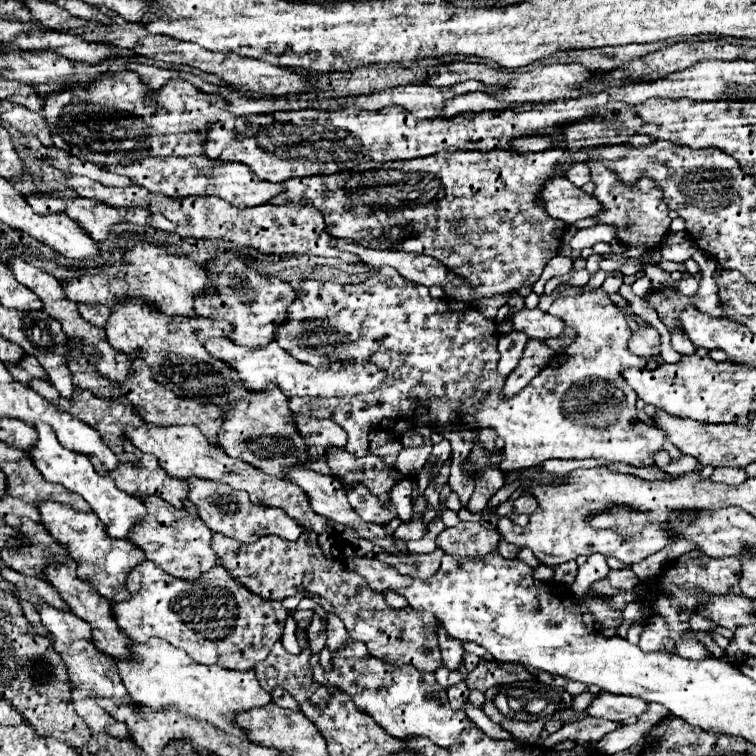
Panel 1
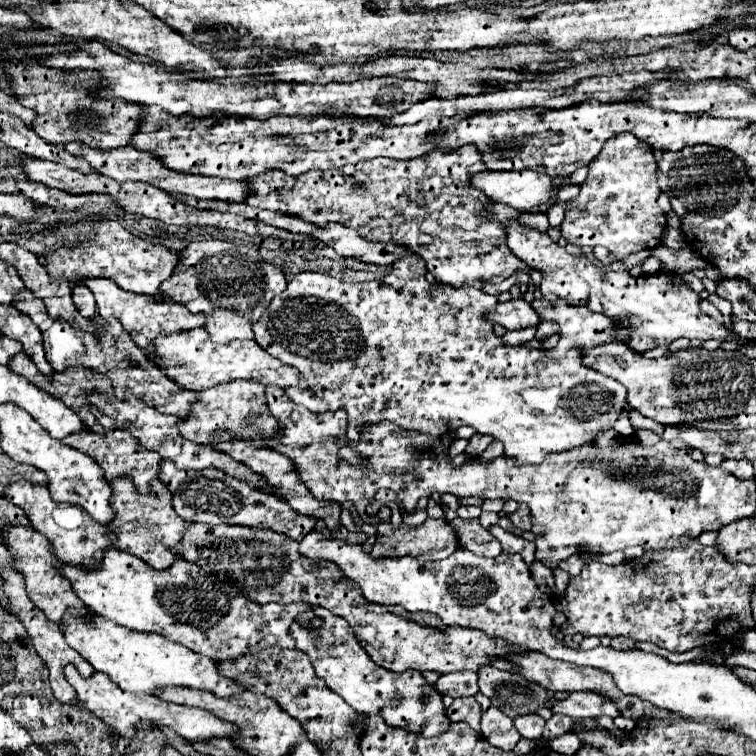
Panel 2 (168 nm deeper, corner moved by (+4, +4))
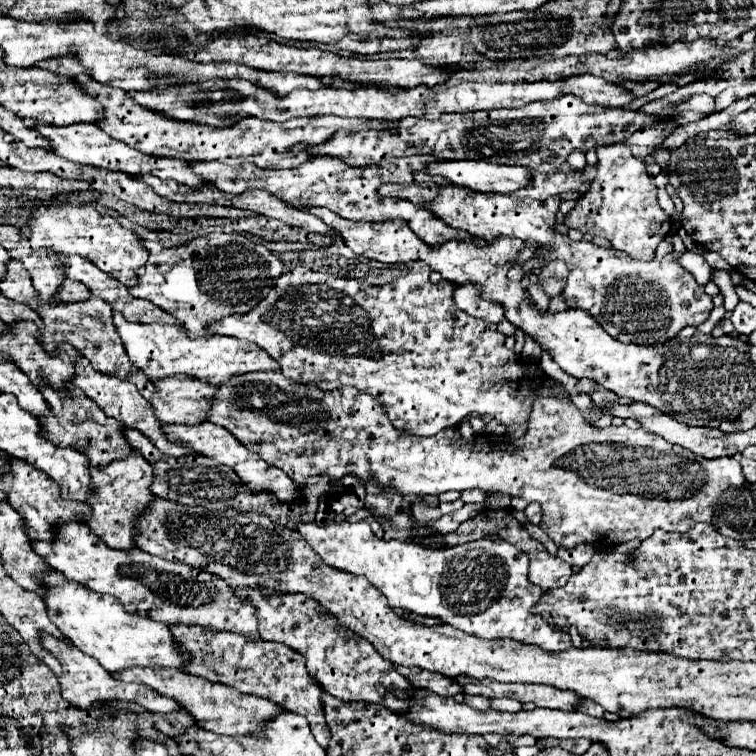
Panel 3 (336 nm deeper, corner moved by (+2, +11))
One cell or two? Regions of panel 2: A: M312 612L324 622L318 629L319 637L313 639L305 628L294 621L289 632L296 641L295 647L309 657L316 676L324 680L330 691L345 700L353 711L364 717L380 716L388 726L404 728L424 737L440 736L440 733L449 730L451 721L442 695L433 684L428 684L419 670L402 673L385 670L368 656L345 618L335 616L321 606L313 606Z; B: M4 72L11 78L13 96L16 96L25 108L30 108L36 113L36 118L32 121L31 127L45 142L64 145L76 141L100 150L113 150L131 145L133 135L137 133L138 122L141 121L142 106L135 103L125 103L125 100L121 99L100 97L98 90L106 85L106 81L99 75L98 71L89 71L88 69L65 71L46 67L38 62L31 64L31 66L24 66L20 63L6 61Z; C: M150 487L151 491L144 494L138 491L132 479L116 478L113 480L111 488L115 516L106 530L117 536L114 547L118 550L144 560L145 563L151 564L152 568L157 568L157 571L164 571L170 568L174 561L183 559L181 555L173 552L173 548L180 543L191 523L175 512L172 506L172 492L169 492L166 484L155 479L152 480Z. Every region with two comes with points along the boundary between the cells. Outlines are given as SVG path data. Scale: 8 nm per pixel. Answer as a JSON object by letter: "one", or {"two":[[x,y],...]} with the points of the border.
{"A":"one","B":"one","C":"one"}

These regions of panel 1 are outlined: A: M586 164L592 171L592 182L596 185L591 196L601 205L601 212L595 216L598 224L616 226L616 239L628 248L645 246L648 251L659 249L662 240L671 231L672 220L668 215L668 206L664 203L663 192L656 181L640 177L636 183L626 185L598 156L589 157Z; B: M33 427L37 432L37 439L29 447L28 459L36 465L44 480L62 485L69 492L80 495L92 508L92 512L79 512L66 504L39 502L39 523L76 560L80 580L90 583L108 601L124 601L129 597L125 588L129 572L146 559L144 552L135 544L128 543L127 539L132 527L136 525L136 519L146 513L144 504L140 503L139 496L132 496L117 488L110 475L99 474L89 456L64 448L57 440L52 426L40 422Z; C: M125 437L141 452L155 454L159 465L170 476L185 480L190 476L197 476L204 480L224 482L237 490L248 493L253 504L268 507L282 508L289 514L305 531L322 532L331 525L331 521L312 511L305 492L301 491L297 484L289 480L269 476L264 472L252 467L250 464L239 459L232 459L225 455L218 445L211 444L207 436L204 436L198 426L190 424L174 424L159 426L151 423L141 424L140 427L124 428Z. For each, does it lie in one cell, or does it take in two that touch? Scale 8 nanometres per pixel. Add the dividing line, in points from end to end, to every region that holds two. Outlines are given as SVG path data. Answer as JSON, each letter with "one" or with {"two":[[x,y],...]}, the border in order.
{"A":"one","B":{"two":[[93,511],[103,525],[104,530],[111,537],[126,539]]},"C":"one"}

